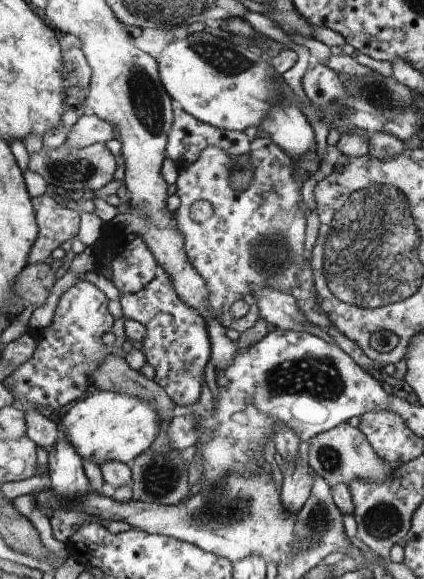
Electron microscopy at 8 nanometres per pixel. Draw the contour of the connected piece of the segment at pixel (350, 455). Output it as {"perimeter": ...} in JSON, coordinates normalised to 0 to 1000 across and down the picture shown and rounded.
{"perimeter":[[[818,729],[792,734],[785,741],[750,748],[738,753],[726,765],[724,803],[745,817],[776,841],[788,841],[797,834],[811,839],[825,831],[873,831],[873,834],[896,834],[920,824],[925,805],[908,801],[892,789],[884,789],[873,765],[847,748],[842,739],[828,737]]]}

